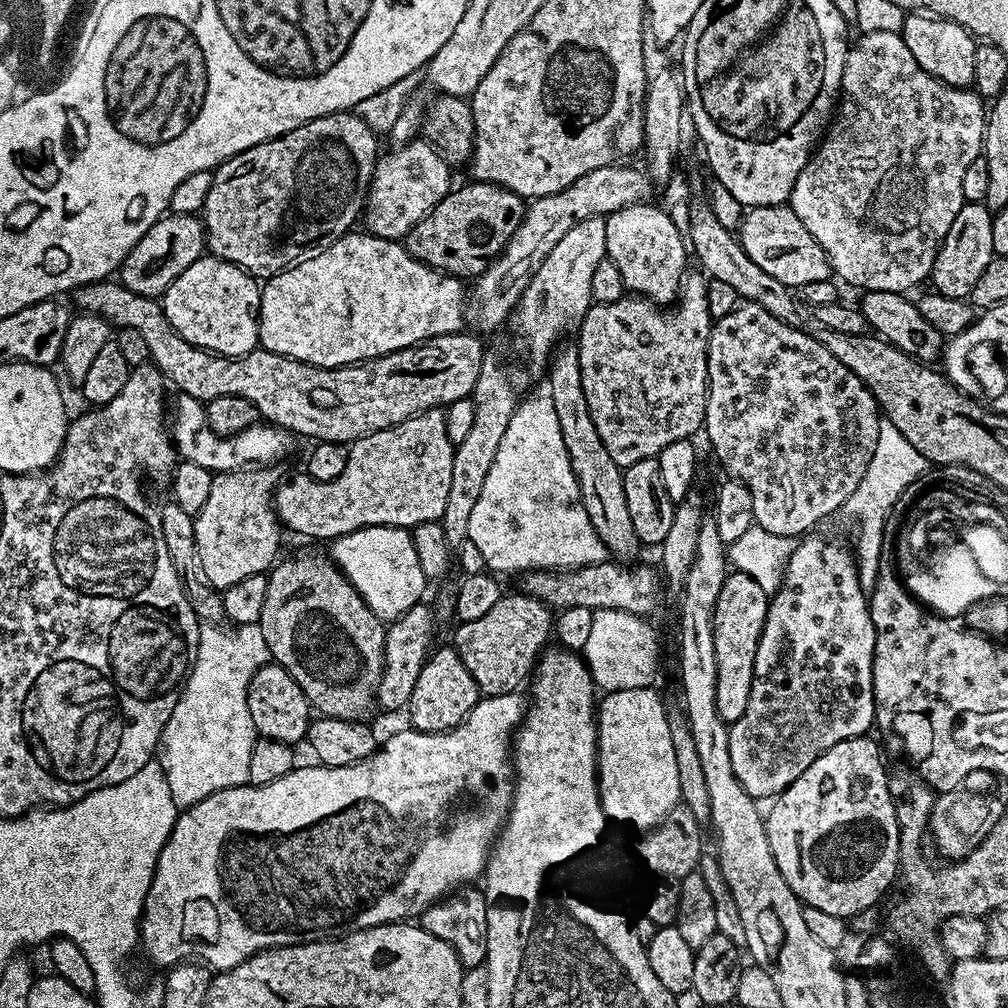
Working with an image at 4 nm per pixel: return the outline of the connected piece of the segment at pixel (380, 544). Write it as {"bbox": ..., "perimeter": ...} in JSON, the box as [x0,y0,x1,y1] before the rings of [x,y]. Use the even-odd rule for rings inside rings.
{"bbox":[330,528,426,622],"perimeter":[[[359,528],[350,534],[331,541],[330,559],[354,586],[370,610],[379,620],[391,622],[415,604],[421,603],[426,587],[422,566],[418,566],[418,554],[414,550],[412,534],[406,528]]]}

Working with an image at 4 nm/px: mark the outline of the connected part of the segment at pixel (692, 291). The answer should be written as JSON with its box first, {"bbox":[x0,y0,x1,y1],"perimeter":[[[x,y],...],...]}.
{"bbox":[578,271,713,470],"perimeter":[[[689,271],[685,275],[682,281],[682,287],[680,290],[680,295],[678,299],[671,305],[670,311],[672,313],[669,316],[659,316],[657,309],[653,307],[651,303],[645,302],[639,295],[636,294],[625,294],[621,297],[620,300],[616,302],[610,302],[609,304],[597,304],[593,303],[592,307],[588,309],[587,314],[584,316],[584,319],[579,321],[578,324],[578,333],[580,332],[580,340],[578,339],[578,347],[580,350],[580,369],[582,370],[582,394],[586,394],[586,406],[590,406],[590,418],[594,418],[594,430],[598,430],[598,438],[602,438],[602,446],[606,446],[606,451],[610,453],[610,458],[614,458],[614,462],[620,467],[621,470],[634,466],[634,462],[642,462],[646,458],[651,456],[659,456],[662,450],[666,450],[666,446],[670,446],[670,442],[678,442],[679,440],[687,440],[689,438],[695,437],[695,432],[698,433],[703,429],[704,426],[704,415],[706,414],[706,398],[708,397],[708,366],[705,360],[705,357],[702,355],[701,349],[700,352],[695,348],[694,345],[688,341],[688,336],[700,336],[700,344],[708,345],[710,342],[710,334],[712,333],[713,318],[710,314],[710,306],[706,306],[706,290],[708,289],[708,280],[705,279],[699,271],[692,272]]]}

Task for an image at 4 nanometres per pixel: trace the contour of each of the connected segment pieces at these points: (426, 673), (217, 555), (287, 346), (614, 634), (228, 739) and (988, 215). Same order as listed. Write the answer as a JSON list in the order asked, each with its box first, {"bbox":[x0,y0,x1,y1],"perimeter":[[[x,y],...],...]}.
[{"bbox":[406,647,482,732],"perimeter":[[[437,647],[422,666],[418,682],[414,682],[414,694],[410,694],[406,715],[413,729],[417,732],[449,732],[464,721],[470,710],[482,699],[474,678],[462,666],[455,648]]]},{"bbox":[192,466,282,588],"perimeter":[[[256,466],[251,470],[213,475],[210,494],[207,495],[202,510],[192,521],[192,541],[196,547],[198,572],[204,583],[211,588],[229,588],[234,586],[234,582],[242,582],[242,578],[250,578],[250,574],[267,573],[277,563],[276,551],[280,548],[282,525],[276,519],[274,493],[282,476],[276,470],[272,466]]]},{"bbox":[259,230,466,368],"perimeter":[[[364,230],[356,231],[345,232],[333,244],[263,281],[259,347],[319,368],[341,368],[409,348],[435,336],[459,332],[465,327],[466,284],[461,277],[445,276],[435,268],[427,268],[404,249],[403,243],[369,236]]]},{"bbox":[582,622,660,693],"perimeter":[[[597,622],[590,630],[582,659],[588,665],[592,680],[601,693],[618,690],[638,690],[653,687],[656,666],[660,660],[660,646],[656,642],[656,632],[648,622],[628,622],[632,624],[604,624]]]},{"bbox":[158,624,272,810],"perimeter":[[[237,624],[229,627],[229,632],[226,629],[224,626],[201,627],[194,659],[180,689],[174,714],[170,714],[170,722],[166,722],[164,733],[160,736],[158,759],[164,767],[170,794],[180,810],[193,808],[202,802],[202,798],[210,798],[210,794],[215,792],[241,788],[248,783],[250,750],[254,750],[254,742],[258,738],[256,727],[250,718],[248,683],[258,669],[270,663],[272,655],[259,624]]]},{"bbox":[930,202,994,300],"perimeter":[[[965,202],[962,210],[958,210],[958,218],[954,218],[950,230],[946,230],[946,238],[942,238],[940,249],[936,251],[930,284],[935,291],[946,298],[968,300],[974,286],[978,286],[978,278],[986,274],[994,250],[994,226],[992,225],[993,209],[987,204],[970,204]]]}]

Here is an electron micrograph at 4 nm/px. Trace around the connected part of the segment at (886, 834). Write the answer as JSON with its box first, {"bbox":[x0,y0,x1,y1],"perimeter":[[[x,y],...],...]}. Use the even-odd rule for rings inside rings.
{"bbox":[764,735,900,918],"perimeter":[[[866,735],[843,740],[830,746],[830,750],[826,750],[818,758],[814,758],[814,762],[810,762],[810,766],[806,766],[806,770],[802,770],[799,778],[785,792],[781,792],[771,801],[772,809],[766,812],[764,822],[764,833],[770,842],[770,854],[774,854],[774,862],[778,866],[782,878],[786,878],[790,890],[794,890],[794,894],[801,904],[809,908],[826,910],[826,914],[845,918],[855,918],[861,912],[875,909],[874,906],[879,902],[880,895],[891,886],[892,876],[894,880],[897,875],[900,863],[900,827],[896,817],[896,802],[892,795],[890,779],[888,780],[887,774],[884,773],[884,764],[880,761],[880,748],[872,739],[871,735]]]}

